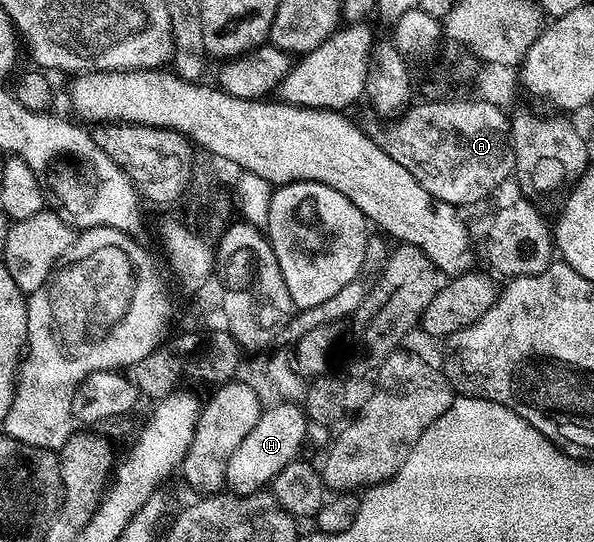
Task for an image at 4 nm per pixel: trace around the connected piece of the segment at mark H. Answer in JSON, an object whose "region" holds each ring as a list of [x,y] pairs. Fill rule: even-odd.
{"region":[[[277,401],[273,407],[265,406],[258,417],[258,425],[246,433],[242,445],[234,449],[234,454],[226,465],[224,478],[227,490],[236,496],[253,495],[255,491],[265,490],[279,471],[286,465],[297,462],[304,434],[309,426],[303,412],[292,401]]]}

